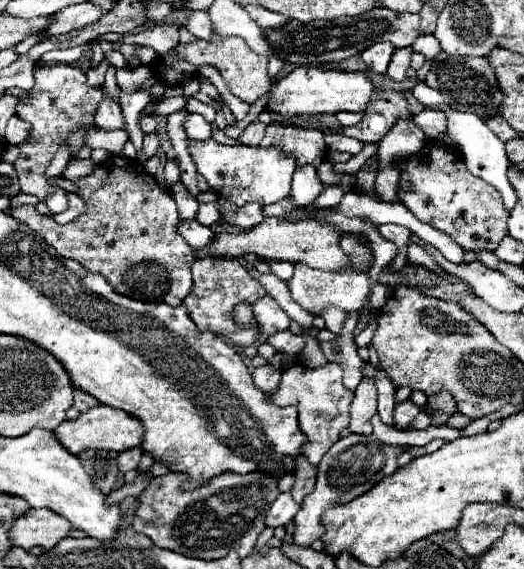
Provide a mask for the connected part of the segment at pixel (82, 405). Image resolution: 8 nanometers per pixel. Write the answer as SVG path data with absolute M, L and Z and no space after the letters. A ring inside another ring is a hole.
M75 390L75 408L79 410L79 412L87 412L87 410L91 410L91 408L95 408L99 402L91 396L91 394L87 394L87 392L83 392L83 390Z

